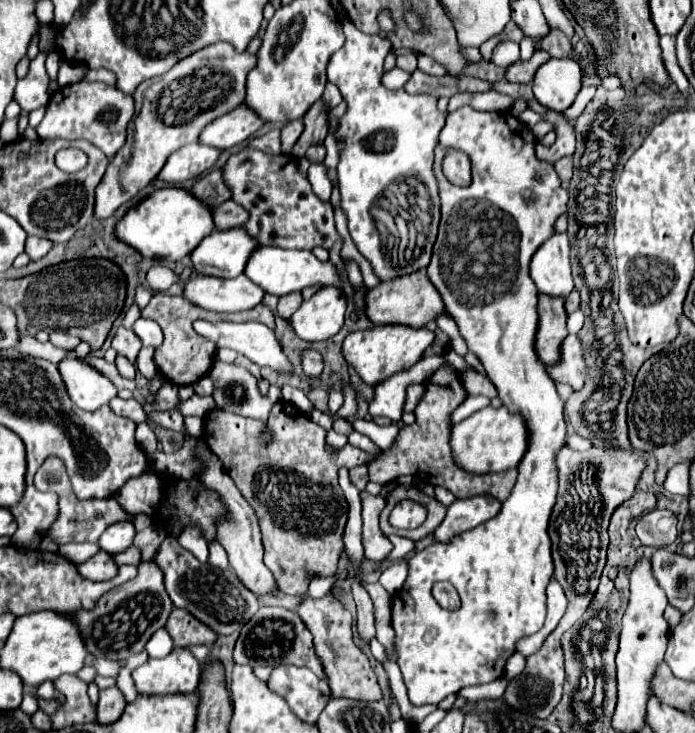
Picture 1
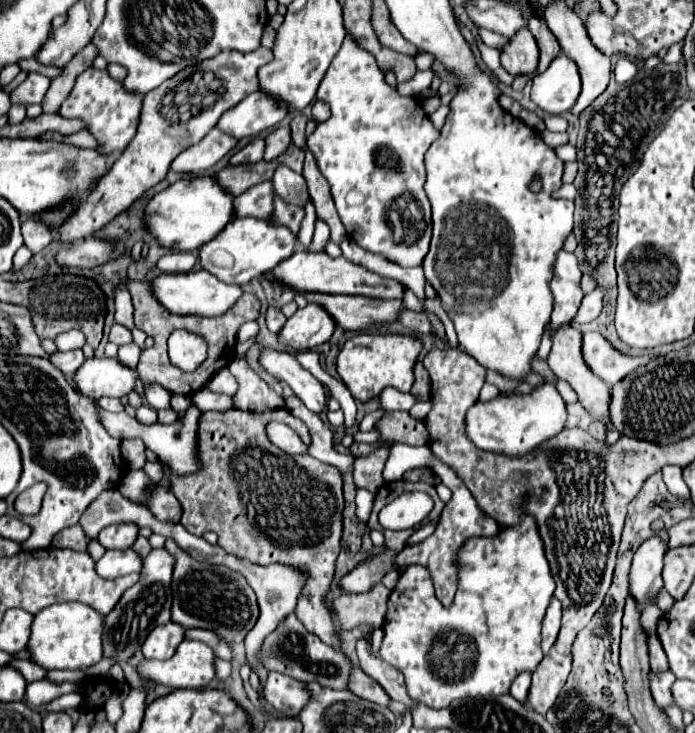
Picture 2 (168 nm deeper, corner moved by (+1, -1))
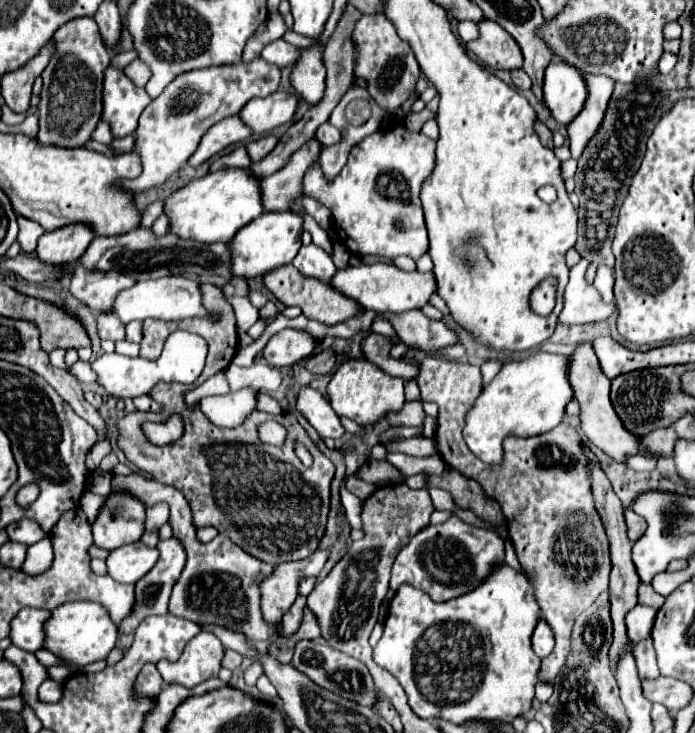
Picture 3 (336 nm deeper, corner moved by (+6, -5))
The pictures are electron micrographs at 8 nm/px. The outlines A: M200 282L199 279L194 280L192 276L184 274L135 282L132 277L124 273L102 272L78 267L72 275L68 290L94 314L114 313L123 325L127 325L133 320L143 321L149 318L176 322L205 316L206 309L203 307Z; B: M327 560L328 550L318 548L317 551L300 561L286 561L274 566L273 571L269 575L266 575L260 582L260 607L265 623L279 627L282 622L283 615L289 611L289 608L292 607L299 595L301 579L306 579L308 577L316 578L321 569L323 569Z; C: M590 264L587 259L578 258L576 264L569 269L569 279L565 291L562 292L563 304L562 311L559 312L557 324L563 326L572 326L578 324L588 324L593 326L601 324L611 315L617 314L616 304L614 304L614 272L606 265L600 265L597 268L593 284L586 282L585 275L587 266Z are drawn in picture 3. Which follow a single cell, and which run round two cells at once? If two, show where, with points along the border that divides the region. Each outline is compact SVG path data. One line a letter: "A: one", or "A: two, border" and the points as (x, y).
A: two, border (135, 283), (126, 287), (113, 299), (114, 312)
B: one
C: two, border (592, 284), (602, 302), (613, 304)

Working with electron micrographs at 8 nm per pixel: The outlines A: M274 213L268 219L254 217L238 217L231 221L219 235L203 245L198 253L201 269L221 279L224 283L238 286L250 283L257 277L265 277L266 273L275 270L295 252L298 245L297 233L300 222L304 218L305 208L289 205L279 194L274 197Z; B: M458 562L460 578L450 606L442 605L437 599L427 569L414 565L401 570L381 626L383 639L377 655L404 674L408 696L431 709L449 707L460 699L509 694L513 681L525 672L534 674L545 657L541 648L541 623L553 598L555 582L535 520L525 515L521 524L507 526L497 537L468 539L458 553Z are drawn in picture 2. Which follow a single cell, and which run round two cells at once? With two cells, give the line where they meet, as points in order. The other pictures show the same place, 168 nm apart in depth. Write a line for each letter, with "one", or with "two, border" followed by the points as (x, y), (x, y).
A: two, border (271, 218), (273, 222), (283, 223), (296, 234)
B: one

